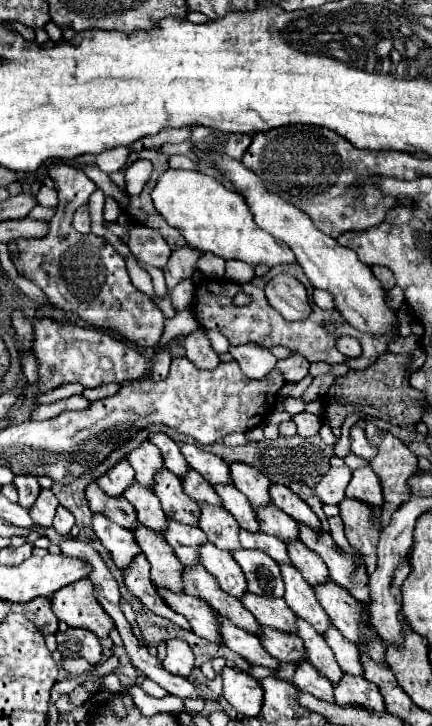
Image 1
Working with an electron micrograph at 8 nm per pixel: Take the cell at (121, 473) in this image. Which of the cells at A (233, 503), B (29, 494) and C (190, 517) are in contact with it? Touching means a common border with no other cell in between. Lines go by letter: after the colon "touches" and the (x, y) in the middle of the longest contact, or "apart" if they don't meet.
A: apart
B: apart
C: apart

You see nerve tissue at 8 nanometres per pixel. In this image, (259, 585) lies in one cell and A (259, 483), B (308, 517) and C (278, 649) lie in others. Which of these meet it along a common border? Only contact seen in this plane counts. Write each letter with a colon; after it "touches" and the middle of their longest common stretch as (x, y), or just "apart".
A: apart
B: apart
C: apart

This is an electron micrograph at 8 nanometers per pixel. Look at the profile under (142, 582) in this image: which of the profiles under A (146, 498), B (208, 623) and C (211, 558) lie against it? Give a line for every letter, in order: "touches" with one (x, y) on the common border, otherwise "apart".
A: apart
B: touches (171, 608)
C: apart

